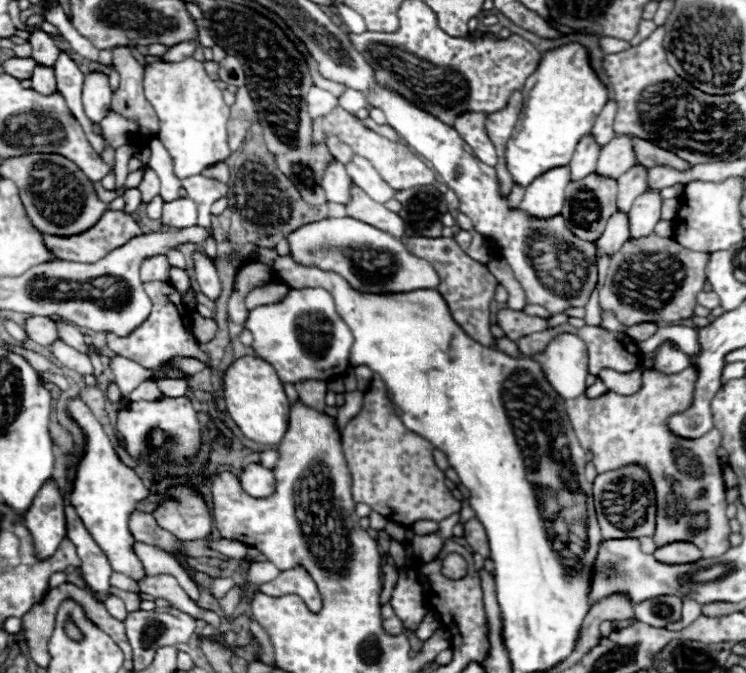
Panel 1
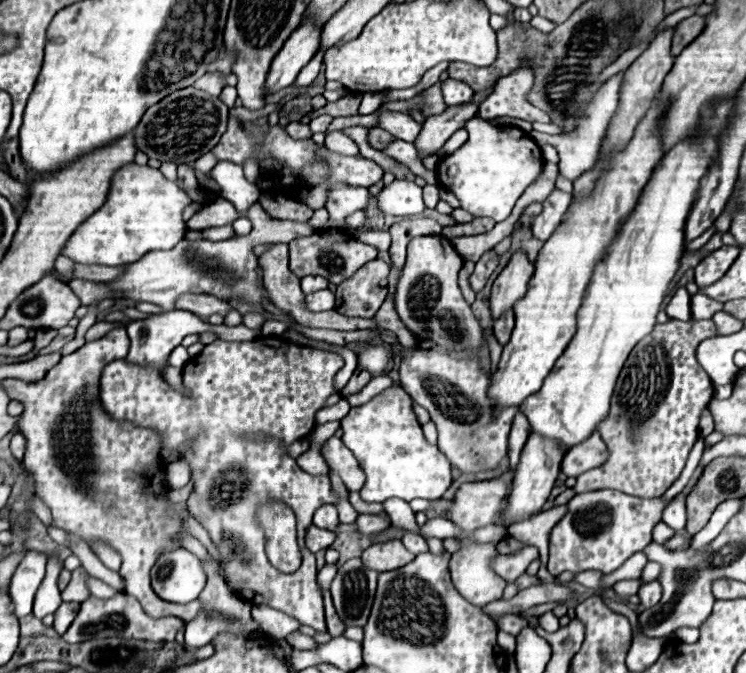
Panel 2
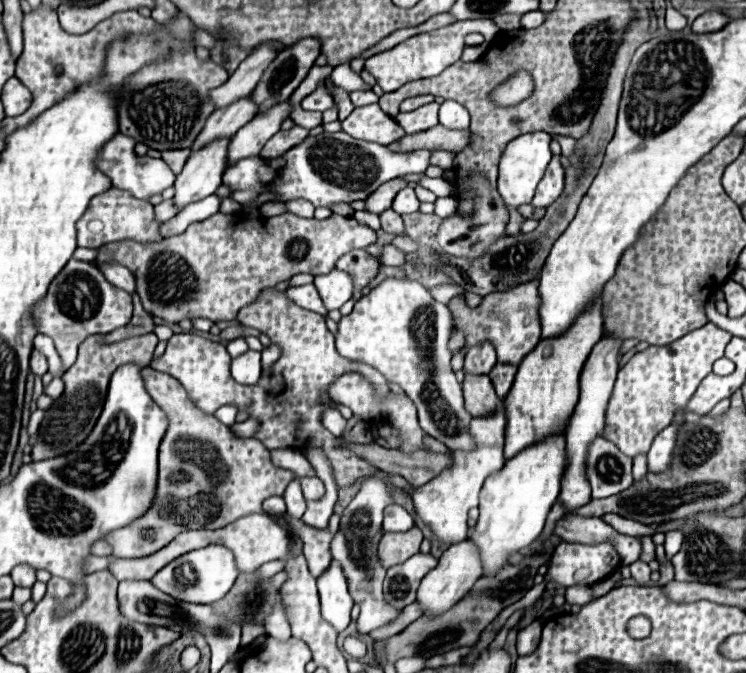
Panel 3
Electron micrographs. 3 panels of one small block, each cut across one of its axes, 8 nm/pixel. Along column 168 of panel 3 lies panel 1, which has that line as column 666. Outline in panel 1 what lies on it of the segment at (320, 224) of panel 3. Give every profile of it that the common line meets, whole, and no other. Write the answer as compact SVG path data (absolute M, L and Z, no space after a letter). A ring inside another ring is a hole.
M652 232L650 236L642 236L638 240L628 240L612 256L608 274L600 288L600 308L614 312L614 316L624 326L634 326L642 322L678 322L682 318L690 318L696 306L696 294L702 290L706 282L706 274L704 274L706 262L708 262L706 252L686 250L676 240L662 238L656 232Z

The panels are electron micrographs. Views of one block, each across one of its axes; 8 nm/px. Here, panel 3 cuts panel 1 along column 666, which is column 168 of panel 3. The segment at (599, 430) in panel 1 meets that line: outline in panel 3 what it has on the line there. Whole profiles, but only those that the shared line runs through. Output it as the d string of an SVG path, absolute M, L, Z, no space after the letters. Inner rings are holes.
M144 368L144 384L152 400L166 412L170 424L160 444L158 482L152 508L148 508L146 516L140 520L136 518L132 524L104 536L114 548L114 556L144 558L170 544L180 532L218 530L246 514L262 512L262 502L272 496L282 496L286 486L296 478L294 472L272 464L270 452L260 440L236 438L220 420L202 412L188 398L186 388L170 374ZM190 488L200 488L202 492L192 492ZM196 496L198 500L192 500Z

